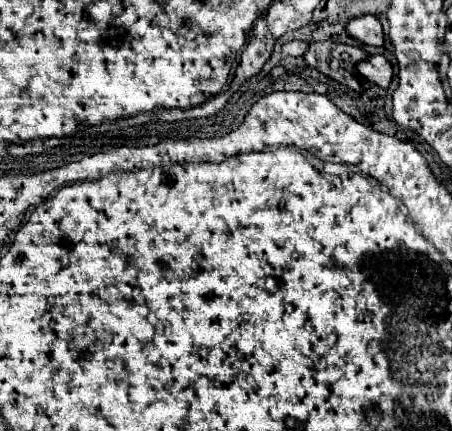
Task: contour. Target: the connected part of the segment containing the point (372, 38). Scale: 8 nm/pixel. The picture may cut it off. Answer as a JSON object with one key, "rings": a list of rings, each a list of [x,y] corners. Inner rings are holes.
{"rings":[[[357,16],[357,18],[351,18],[345,26],[345,32],[363,42],[363,44],[369,44],[369,46],[383,46],[383,28],[381,28],[381,22],[375,18],[375,16]]]}

